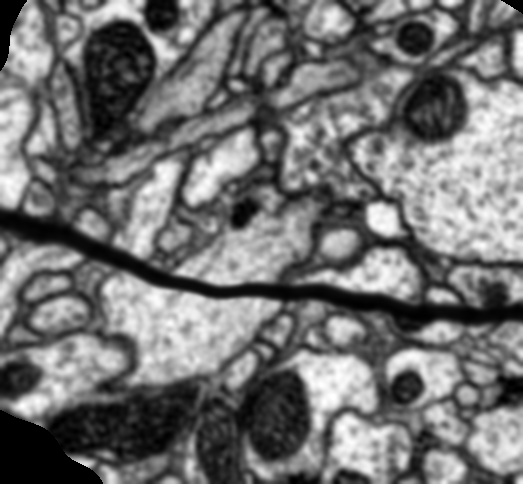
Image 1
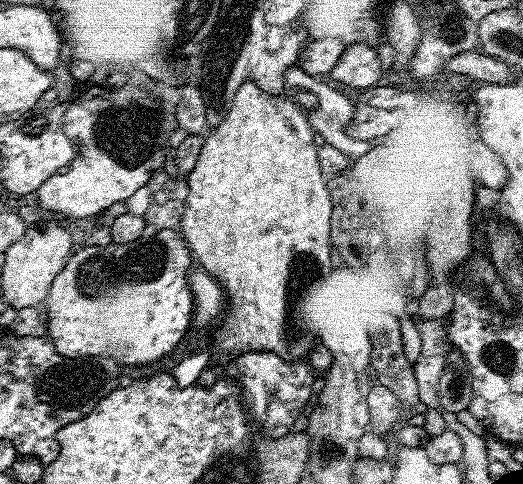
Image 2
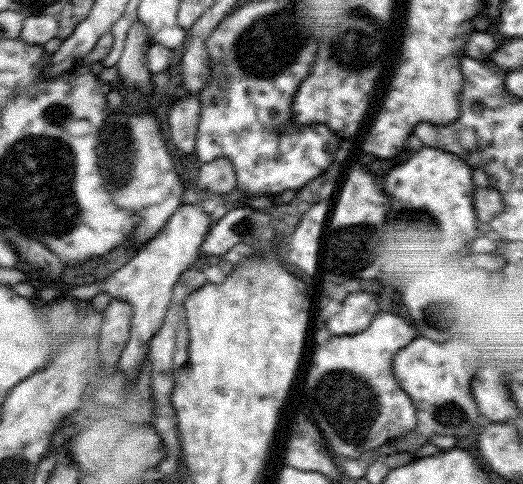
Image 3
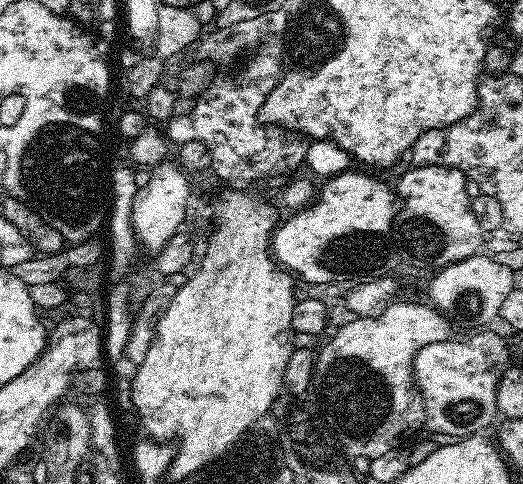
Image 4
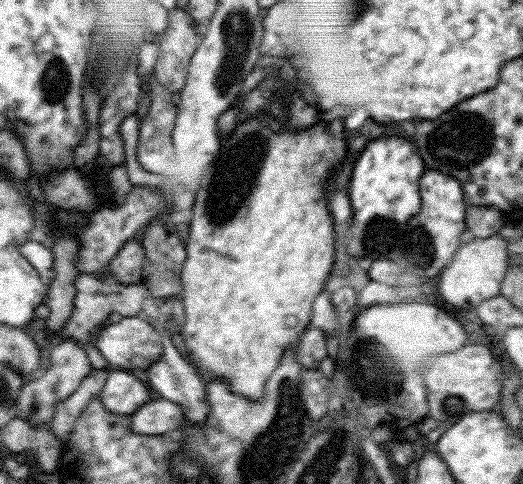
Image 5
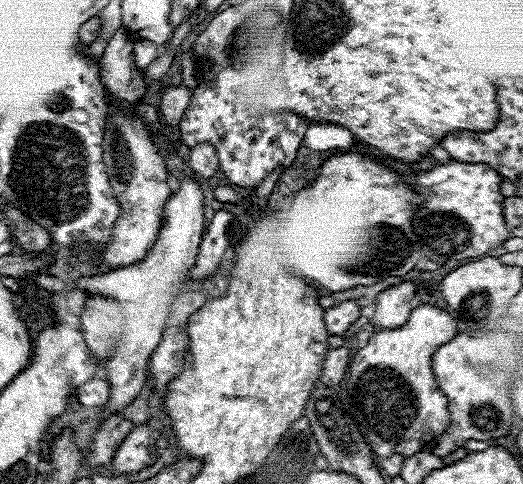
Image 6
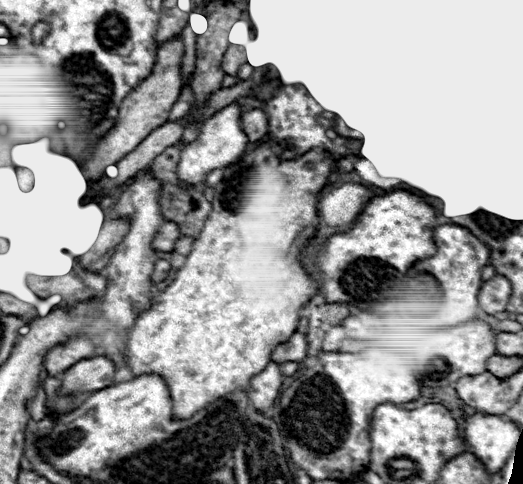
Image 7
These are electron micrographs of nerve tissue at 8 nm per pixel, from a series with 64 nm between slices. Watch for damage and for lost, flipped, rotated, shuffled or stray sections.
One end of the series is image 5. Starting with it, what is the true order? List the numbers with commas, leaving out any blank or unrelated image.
5, 2, 7, 1, 4, 6, 3

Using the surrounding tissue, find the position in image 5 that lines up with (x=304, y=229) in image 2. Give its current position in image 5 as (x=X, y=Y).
(x=210, y=257)

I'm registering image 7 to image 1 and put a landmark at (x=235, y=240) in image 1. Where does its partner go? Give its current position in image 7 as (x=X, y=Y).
(x=235, y=225)

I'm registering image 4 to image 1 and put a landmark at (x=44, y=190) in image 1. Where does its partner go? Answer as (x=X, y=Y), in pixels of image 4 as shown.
(x=49, y=286)

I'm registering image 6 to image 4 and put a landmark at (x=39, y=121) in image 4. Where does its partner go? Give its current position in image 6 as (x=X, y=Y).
(x=20, y=119)

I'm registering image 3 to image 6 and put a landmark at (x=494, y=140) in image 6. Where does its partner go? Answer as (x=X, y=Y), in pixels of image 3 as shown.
(x=463, y=129)

